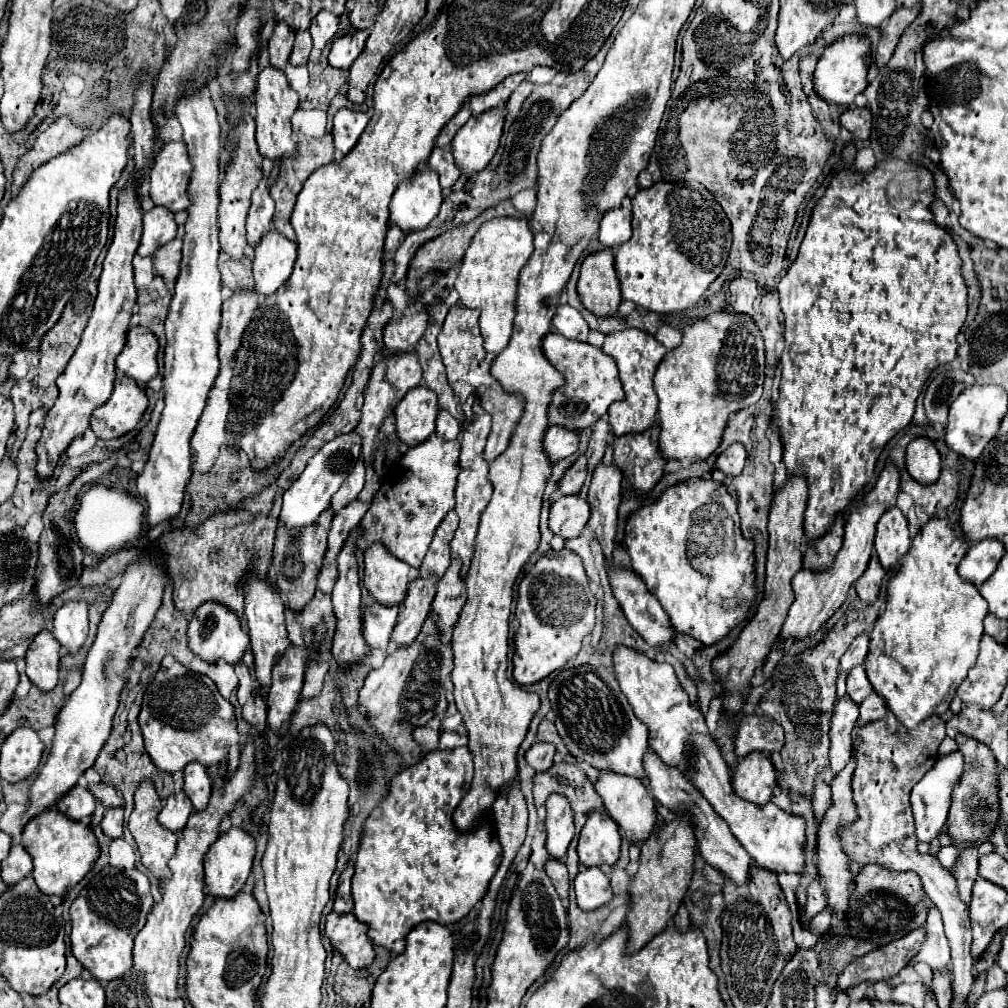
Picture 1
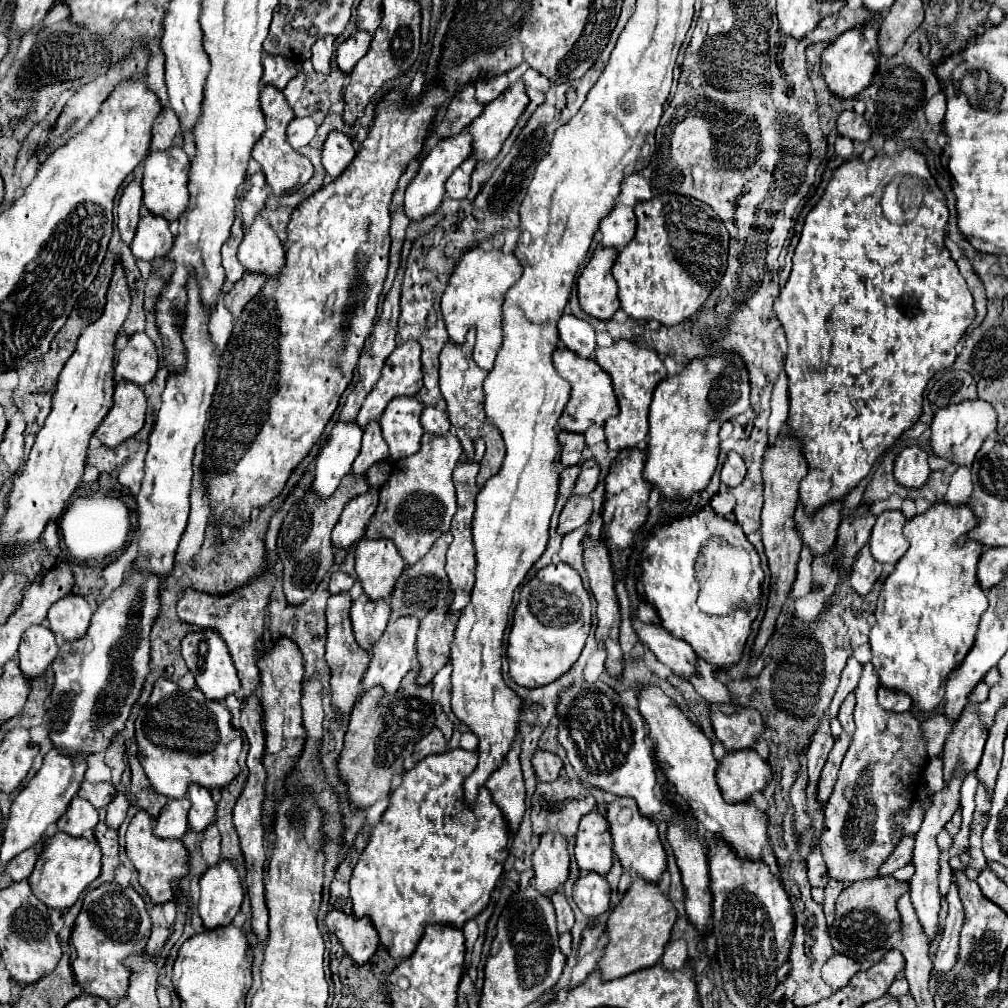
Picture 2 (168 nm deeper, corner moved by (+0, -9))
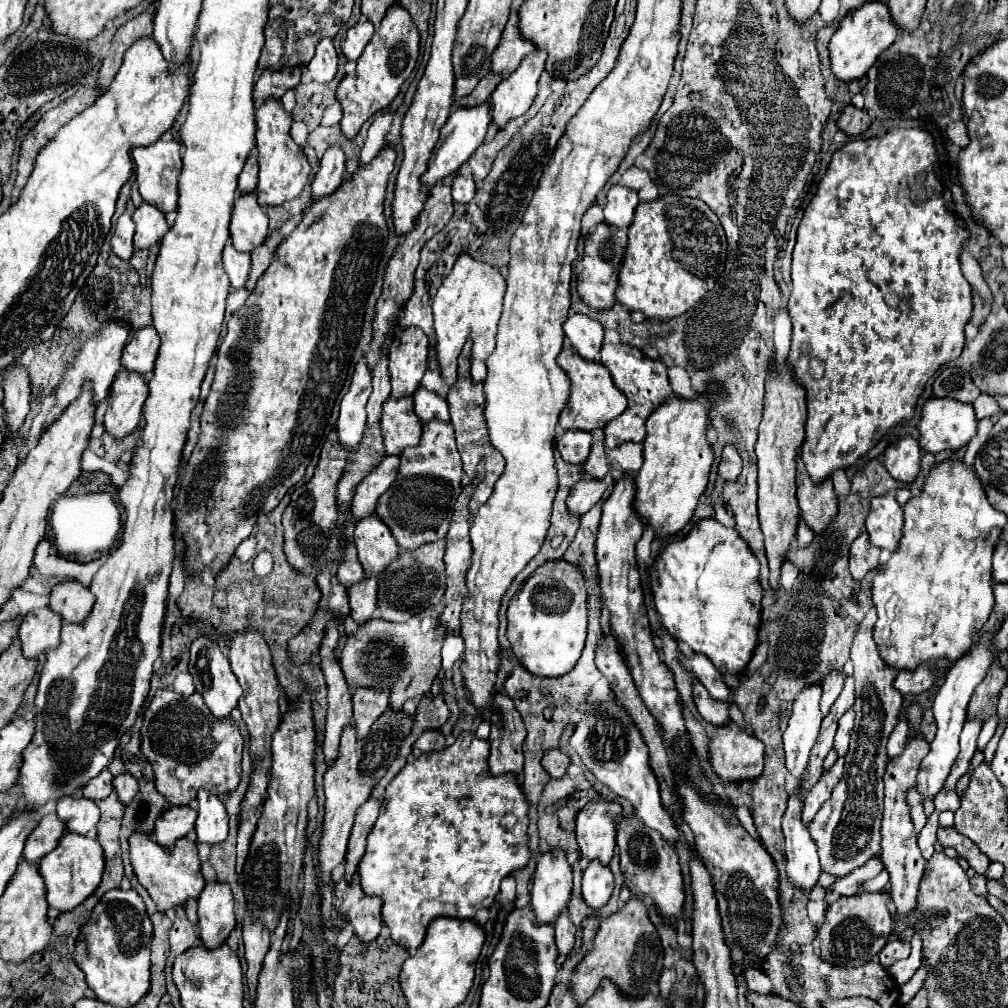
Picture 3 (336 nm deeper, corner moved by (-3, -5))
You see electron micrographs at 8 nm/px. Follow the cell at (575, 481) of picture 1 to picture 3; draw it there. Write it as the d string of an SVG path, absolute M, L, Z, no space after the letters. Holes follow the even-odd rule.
M593 442L591 454L585 462L585 474L589 478L601 480L607 472L609 472L609 462L607 462L607 456L605 456L605 446L603 446L603 442Z

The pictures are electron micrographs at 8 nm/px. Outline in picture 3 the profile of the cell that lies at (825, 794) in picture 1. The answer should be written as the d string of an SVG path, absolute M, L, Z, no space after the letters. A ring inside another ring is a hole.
M831 672L829 676L825 676L823 684L823 696L821 696L821 712L827 716L829 708L833 706L833 702L837 700L837 696L841 694L845 682L845 672Z

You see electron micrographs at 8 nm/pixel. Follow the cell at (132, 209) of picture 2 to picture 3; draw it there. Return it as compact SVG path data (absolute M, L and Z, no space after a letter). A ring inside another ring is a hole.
M125 210L123 216L117 220L115 232L111 236L111 250L121 258L121 260L129 260L135 252L133 248L133 234L135 234L135 224L131 218L131 210Z

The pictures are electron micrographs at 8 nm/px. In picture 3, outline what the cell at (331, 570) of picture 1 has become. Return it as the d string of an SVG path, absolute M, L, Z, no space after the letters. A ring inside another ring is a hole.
M359 560L341 562L341 566L339 566L339 580L343 582L345 588L349 588L355 582L359 582L361 578L365 578L365 572L363 572L363 566L359 564Z

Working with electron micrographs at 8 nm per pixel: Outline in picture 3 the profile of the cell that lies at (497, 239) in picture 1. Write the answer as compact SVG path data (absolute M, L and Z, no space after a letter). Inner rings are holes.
M461 254L451 270L451 274L443 280L441 288L433 298L433 318L435 318L435 352L437 364L441 368L443 384L451 388L457 378L457 356L467 340L473 342L471 352L471 380L483 382L485 380L485 360L495 348L497 336L497 322L503 308L503 294L505 294L505 278L499 270L485 262L473 260L469 254Z

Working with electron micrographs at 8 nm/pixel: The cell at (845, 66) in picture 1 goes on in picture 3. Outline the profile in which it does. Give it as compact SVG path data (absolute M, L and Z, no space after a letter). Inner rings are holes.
M865 2L863 6L855 8L841 20L837 32L829 42L833 74L845 82L861 78L875 64L877 56L895 42L897 34L899 34L899 28L893 24L891 12L883 2Z

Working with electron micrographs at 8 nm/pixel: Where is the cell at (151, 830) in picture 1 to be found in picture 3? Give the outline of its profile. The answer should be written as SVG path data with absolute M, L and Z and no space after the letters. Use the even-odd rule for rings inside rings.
M135 832L129 838L129 848L131 848L133 872L139 880L139 884L149 892L149 896L157 904L159 912L167 912L169 908L185 904L189 898L199 898L199 894L205 886L205 880L201 874L201 862L197 856L197 844L195 842L181 838L181 840L177 840L175 848L167 850L167 848L155 844L151 834Z

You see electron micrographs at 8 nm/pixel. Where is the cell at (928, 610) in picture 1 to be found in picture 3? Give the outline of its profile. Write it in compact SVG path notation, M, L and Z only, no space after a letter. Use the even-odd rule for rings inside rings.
M949 458L933 466L921 494L911 498L903 506L903 512L905 524L899 546L893 556L877 568L873 578L873 604L879 614L873 628L875 642L881 658L897 670L915 670L921 662L935 666L939 658L955 662L969 650L973 634L987 622L995 604L991 588L991 542L999 542L1007 516L987 502L981 480L977 480L973 468L961 458Z

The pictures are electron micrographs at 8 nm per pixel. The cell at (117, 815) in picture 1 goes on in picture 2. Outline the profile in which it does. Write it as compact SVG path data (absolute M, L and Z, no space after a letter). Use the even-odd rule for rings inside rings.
M116 794L116 798L108 804L108 810L106 810L106 824L108 824L108 828L112 828L112 830L118 830L118 828L120 828L120 824L122 824L124 818L126 818L128 806L130 806L130 804L128 804L126 796Z

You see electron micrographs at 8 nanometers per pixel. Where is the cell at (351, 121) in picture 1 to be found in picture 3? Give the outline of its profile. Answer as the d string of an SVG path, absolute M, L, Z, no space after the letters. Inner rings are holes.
M333 146L325 152L321 168L315 174L315 180L311 184L311 200L319 200L335 192L343 182L343 174L345 174L345 154L339 146Z

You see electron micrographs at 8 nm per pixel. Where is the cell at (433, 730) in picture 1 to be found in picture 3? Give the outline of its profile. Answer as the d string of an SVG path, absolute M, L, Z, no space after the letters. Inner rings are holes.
M427 730L413 744L413 754L415 756L421 756L421 754L429 754L429 752L439 752L445 746L447 746L445 744L445 736L439 730Z

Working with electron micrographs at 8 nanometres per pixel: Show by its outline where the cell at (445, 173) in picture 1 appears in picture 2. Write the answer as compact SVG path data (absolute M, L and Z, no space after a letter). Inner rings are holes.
M456 168L454 174L446 180L446 194L450 198L460 200L460 198L464 198L468 194L468 190L470 190L470 176L464 174L460 168Z

